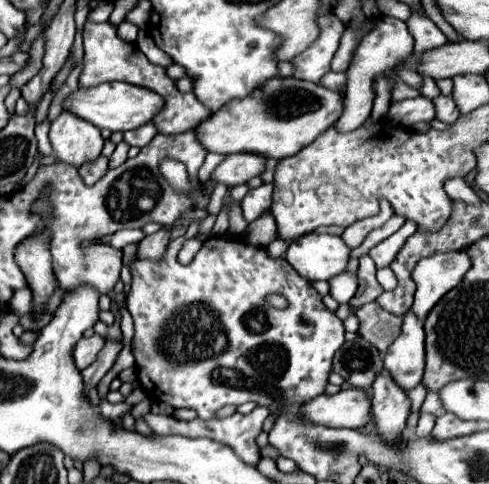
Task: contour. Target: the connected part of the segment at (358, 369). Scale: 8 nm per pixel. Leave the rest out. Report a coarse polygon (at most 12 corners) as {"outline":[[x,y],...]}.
{"outline":[[356,337],[334,355],[334,373],[368,389],[382,371],[374,345]]}

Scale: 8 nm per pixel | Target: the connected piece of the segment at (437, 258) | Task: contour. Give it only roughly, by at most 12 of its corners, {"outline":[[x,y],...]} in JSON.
{"outline":[[464,251],[434,253],[414,267],[412,311],[424,319],[470,269]]}

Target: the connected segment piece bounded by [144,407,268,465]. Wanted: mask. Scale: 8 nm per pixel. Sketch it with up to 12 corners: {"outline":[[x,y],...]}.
{"outline":[[268,409],[212,421],[178,421],[148,413],[156,435],[210,437],[238,451],[248,465],[260,461],[256,437]]}

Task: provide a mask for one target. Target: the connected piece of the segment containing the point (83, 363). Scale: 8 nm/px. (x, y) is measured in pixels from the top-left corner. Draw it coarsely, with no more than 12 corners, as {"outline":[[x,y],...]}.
{"outline":[[100,335],[82,337],[74,347],[76,367],[82,371],[106,343]]}

